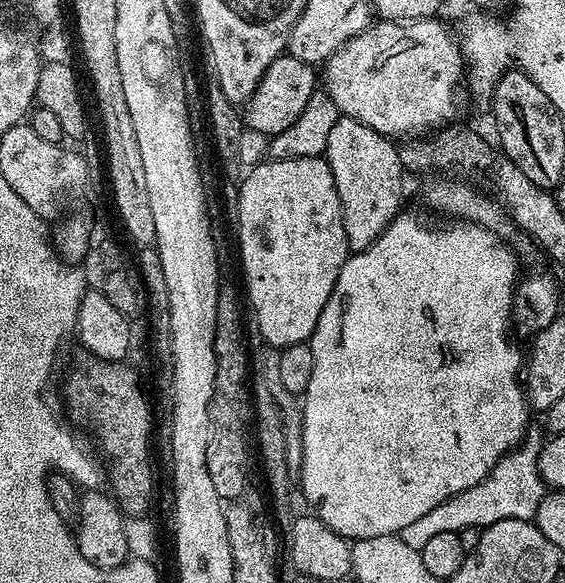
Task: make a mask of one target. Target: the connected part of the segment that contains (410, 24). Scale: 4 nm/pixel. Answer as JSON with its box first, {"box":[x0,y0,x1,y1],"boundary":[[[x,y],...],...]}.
{"box":[324,17,464,139],"boundary":[[[421,17],[420,19],[412,19],[411,21],[395,21],[393,19],[378,19],[363,31],[360,35],[353,37],[348,43],[344,43],[344,47],[332,54],[324,63],[326,69],[326,85],[324,91],[332,99],[332,103],[336,103],[339,114],[343,117],[351,117],[360,123],[364,123],[364,127],[372,127],[372,131],[383,133],[391,139],[399,139],[398,137],[414,137],[417,133],[426,133],[429,131],[437,131],[443,126],[449,125],[459,115],[458,113],[458,84],[464,81],[464,58],[462,55],[462,46],[454,37],[438,22],[434,17]]]}

